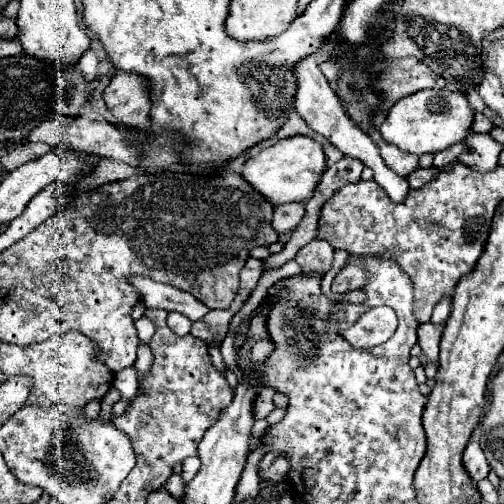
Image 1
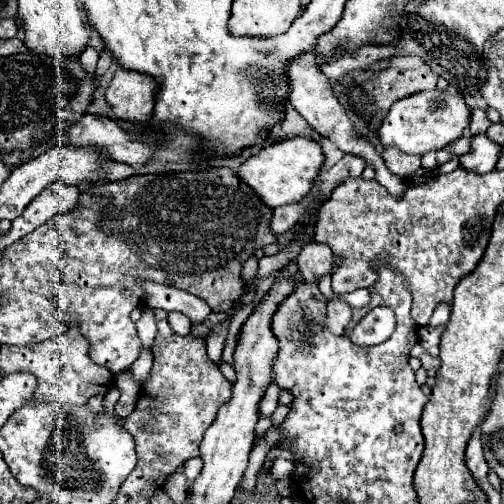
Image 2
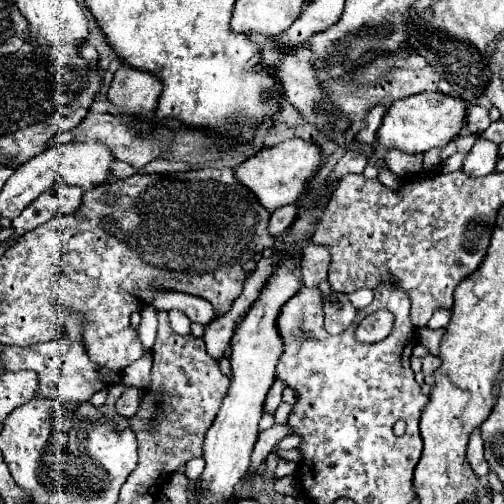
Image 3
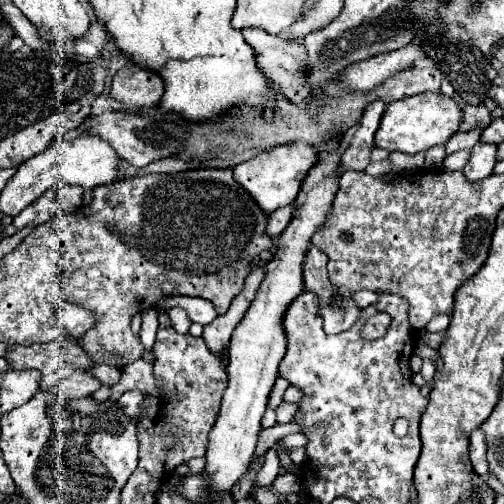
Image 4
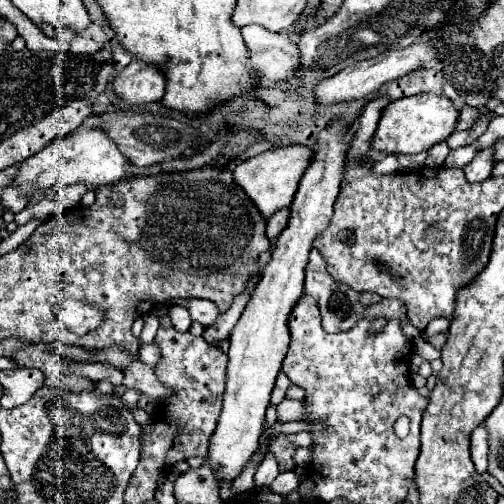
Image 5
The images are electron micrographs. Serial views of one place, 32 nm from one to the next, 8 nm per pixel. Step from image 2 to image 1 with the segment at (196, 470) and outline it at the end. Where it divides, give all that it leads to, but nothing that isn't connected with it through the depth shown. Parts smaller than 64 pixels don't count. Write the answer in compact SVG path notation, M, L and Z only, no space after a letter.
M188 458L188 460L184 460L182 462L182 480L184 480L184 484L186 482L190 482L190 478L192 476L196 476L196 472L200 470L200 460L198 458Z

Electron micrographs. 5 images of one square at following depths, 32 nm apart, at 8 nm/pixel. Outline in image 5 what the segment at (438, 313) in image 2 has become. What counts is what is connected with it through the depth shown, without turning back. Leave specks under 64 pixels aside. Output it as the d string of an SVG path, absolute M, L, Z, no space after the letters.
M444 316L432 320L432 322L428 324L428 328L424 330L424 336L434 336L436 332L446 332L446 330L448 330L448 324L450 324L450 320L446 320Z

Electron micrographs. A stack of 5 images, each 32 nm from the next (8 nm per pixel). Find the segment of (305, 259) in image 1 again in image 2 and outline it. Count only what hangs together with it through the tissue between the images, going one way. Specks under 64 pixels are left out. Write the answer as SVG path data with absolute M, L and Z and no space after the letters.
M308 242L300 250L296 264L300 266L300 274L304 280L318 280L330 272L330 258L334 258L334 256L332 256L332 250L328 244Z

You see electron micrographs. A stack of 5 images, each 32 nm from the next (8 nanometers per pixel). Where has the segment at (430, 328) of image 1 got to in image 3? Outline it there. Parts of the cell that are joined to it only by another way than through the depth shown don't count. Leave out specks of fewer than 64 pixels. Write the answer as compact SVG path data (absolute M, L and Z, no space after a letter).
M420 328L418 330L418 340L420 344L432 354L438 356L438 346L440 346L440 338L442 338L442 330L430 330L430 328Z

